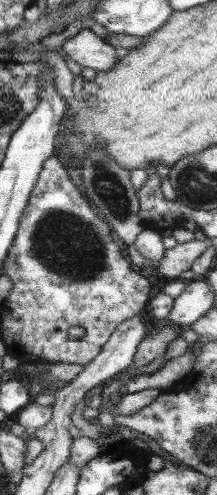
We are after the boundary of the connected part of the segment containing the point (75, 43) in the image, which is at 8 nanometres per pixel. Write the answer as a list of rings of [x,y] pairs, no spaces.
[[[83,27],[75,36],[69,38],[61,47],[67,58],[80,65],[101,73],[111,70],[119,61],[121,53],[117,48],[103,42],[93,30]]]

